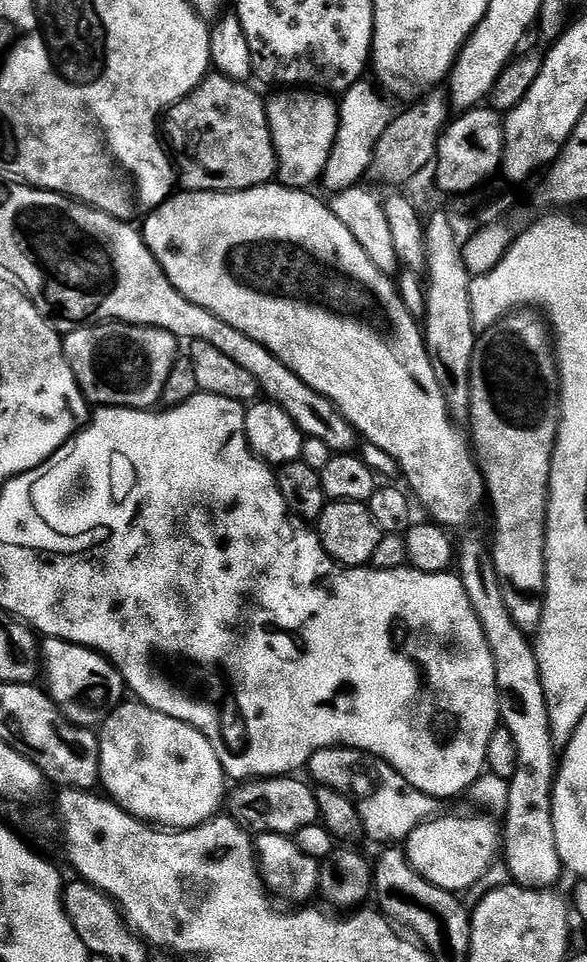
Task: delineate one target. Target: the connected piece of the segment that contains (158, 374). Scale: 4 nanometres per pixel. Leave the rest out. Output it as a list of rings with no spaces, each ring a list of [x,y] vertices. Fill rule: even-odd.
[[[109,322],[79,328],[63,337],[70,370],[89,405],[152,410],[160,404],[162,386],[178,355],[178,337],[161,328]]]

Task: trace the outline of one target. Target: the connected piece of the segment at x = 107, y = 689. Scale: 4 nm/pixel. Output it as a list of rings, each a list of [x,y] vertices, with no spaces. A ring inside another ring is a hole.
[[[48,638],[39,645],[38,656],[42,661],[42,676],[48,679],[46,691],[57,705],[72,704],[77,700],[88,708],[111,710],[125,699],[126,685],[120,671],[95,648]]]

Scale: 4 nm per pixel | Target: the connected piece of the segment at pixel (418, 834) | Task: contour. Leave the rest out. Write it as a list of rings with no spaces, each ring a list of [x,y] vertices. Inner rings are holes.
[[[482,814],[484,816],[440,815],[433,815],[432,819],[425,820],[410,833],[402,844],[404,854],[408,857],[412,869],[422,878],[426,878],[426,882],[453,894],[464,894],[467,888],[475,889],[479,885],[480,879],[494,867],[494,860],[492,860],[493,817],[488,814]]]

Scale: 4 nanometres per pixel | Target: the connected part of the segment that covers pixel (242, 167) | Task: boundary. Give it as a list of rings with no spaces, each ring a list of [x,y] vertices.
[[[209,74],[189,96],[167,109],[162,128],[183,191],[241,192],[276,176],[266,100],[248,87],[252,86],[229,76]]]

